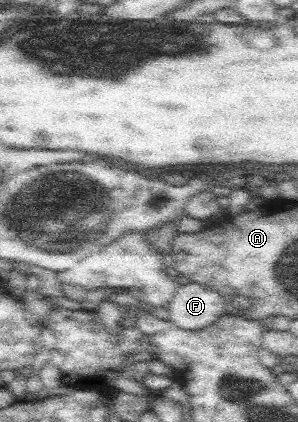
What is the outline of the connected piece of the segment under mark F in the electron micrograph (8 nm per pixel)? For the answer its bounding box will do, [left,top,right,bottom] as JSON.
[166,282,227,331]

